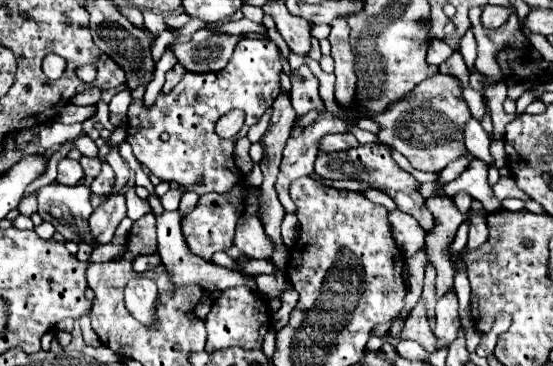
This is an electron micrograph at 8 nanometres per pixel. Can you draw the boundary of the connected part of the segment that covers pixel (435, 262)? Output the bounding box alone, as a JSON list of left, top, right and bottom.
[426,198,466,294]

